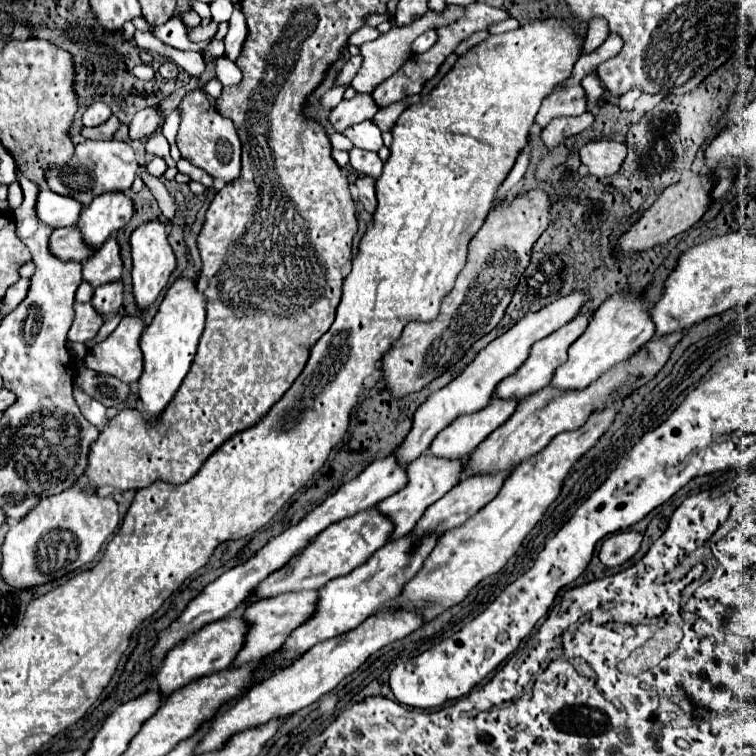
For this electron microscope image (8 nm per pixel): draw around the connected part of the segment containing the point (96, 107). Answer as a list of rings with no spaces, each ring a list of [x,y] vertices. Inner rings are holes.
[[[92,103],[84,113],[84,125],[86,127],[98,127],[112,115],[110,107],[106,103]]]

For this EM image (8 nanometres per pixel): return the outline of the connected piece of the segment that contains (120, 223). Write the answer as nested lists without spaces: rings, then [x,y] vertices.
[[[124,193],[98,195],[88,207],[82,209],[78,223],[74,225],[88,249],[96,251],[104,241],[122,229],[132,217],[132,201]]]

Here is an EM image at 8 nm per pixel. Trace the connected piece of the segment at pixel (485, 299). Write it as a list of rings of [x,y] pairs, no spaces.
[[[542,189],[518,193],[510,201],[502,199],[490,209],[482,229],[468,243],[466,265],[456,277],[452,291],[442,299],[440,315],[430,323],[408,323],[400,339],[384,355],[384,381],[396,397],[426,387],[432,379],[458,363],[482,335],[490,333],[500,323],[522,279],[522,269],[530,263],[532,247],[548,225],[550,195]]]

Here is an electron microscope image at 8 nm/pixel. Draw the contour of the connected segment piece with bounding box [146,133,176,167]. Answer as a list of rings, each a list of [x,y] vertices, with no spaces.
[[[162,133],[149,138],[146,143],[146,151],[165,160],[168,167],[176,167],[176,162],[172,159],[169,149],[170,145]]]

